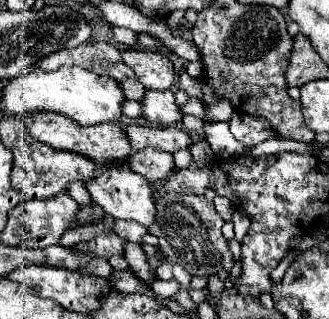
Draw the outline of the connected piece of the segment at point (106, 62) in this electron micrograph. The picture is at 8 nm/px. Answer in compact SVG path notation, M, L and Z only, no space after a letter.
M84 43L74 49L56 51L54 55L42 59L42 63L36 63L36 67L42 69L58 69L62 65L78 65L96 71L98 75L112 77L116 83L120 83L122 93L128 101L140 101L144 95L142 83L134 79L134 71L126 67L120 51L110 43Z

